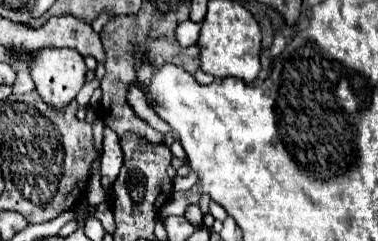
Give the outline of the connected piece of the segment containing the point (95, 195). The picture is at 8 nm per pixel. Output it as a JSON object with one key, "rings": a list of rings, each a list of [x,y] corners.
{"rings":[[[91,174],[89,186],[87,186],[87,202],[91,206],[97,206],[105,200],[105,190],[101,186],[101,174]]]}

